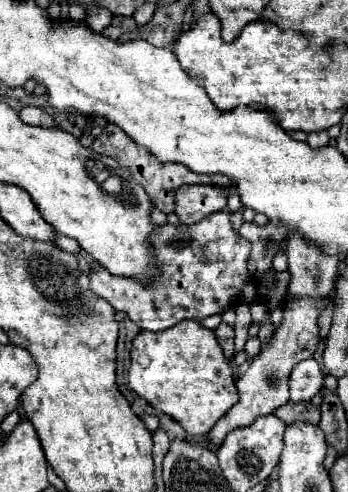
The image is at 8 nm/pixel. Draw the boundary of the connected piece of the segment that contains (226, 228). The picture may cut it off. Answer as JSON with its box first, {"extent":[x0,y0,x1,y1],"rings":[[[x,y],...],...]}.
{"extent":[89,212,257,330],"rings":[[[217,212],[193,226],[163,226],[157,228],[153,238],[155,264],[161,272],[151,286],[141,288],[139,282],[109,274],[95,264],[89,272],[91,288],[97,296],[105,298],[115,310],[125,312],[141,330],[165,330],[181,320],[201,322],[207,316],[219,314],[231,302],[251,304],[257,298],[257,288],[247,272],[251,244],[233,232],[229,212]]]}

